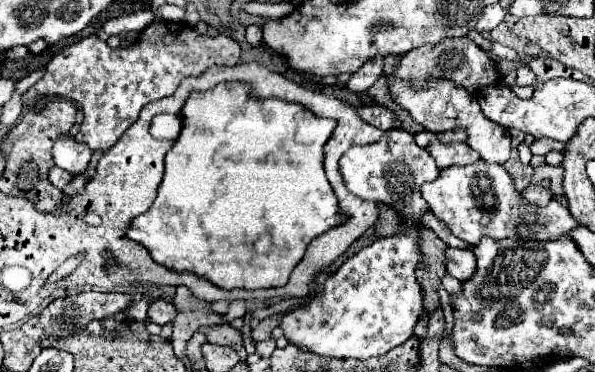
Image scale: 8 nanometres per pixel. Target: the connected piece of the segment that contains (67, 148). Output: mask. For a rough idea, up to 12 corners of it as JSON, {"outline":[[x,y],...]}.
{"outline":[[70,134],[54,142],[56,166],[84,172],[92,150]]}

